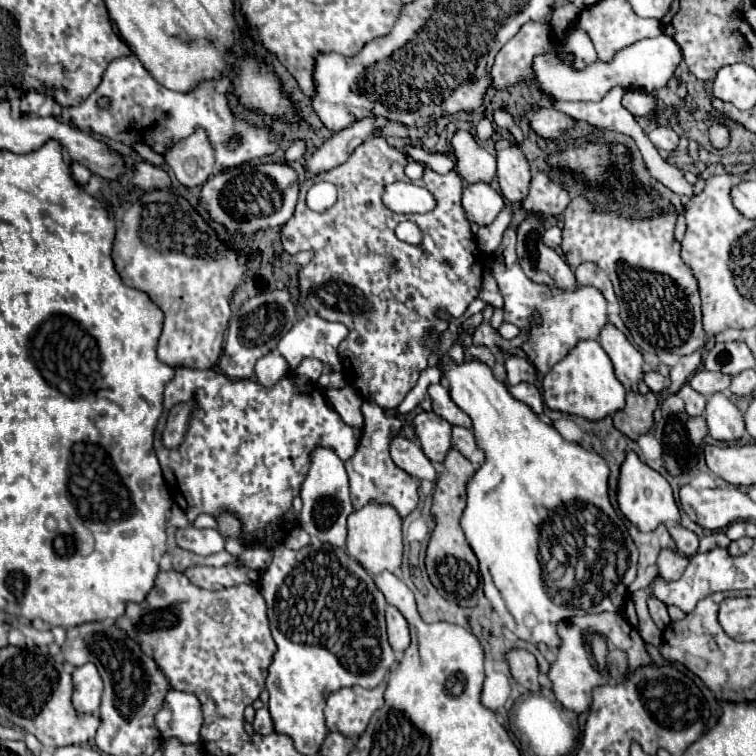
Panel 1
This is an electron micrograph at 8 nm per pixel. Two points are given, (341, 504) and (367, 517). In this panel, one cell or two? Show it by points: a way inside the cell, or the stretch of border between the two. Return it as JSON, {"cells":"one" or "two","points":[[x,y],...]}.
{"cells":"two","points":[[346,548],[346,540],[348,535],[347,519],[349,518],[349,515],[353,513],[354,510]]}

